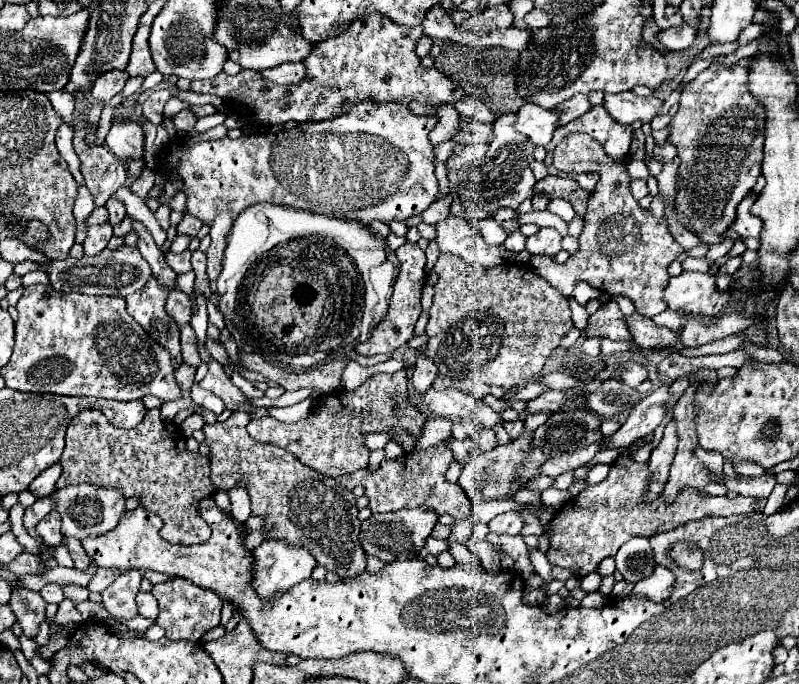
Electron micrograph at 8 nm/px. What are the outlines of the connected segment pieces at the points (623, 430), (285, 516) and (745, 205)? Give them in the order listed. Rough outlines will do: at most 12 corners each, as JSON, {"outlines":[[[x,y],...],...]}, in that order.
{"outlines":[[[658,387],[634,405],[602,449],[626,449],[664,419],[670,387]],[[248,413],[204,427],[212,485],[244,481],[270,539],[362,573],[354,493],[252,439]],[[750,191],[738,205],[732,229],[746,247],[760,249],[762,219],[750,213],[758,195]]]}

